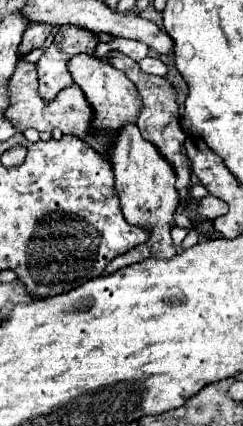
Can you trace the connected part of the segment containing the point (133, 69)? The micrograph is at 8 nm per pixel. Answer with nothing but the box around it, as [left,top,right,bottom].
[110,50,190,202]

